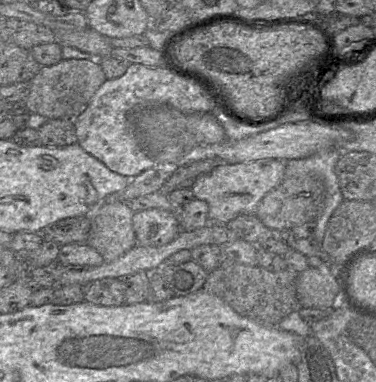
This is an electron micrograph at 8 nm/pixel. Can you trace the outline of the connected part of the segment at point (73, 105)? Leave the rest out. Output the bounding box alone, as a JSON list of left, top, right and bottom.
[25,59,107,119]

